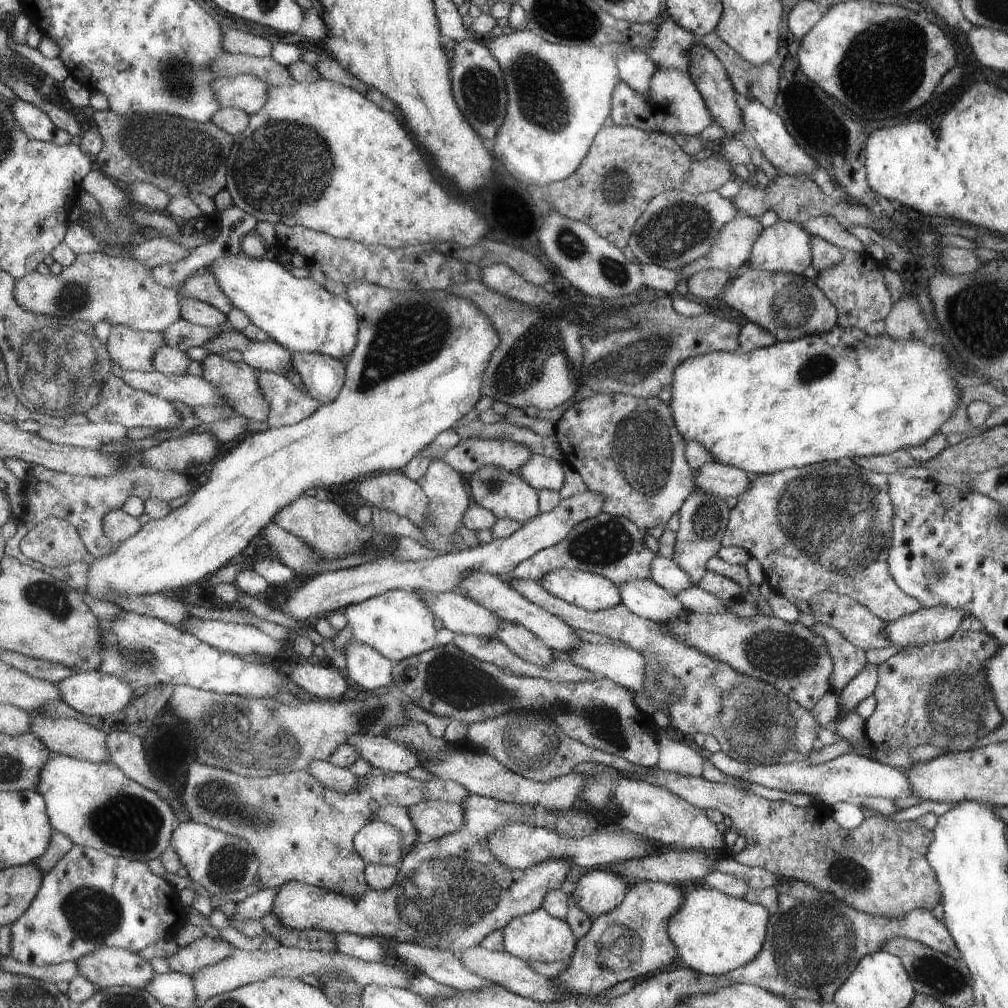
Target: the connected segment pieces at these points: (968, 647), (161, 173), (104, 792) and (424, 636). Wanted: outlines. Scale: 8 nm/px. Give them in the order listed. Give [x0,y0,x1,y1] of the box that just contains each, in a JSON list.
[[864,606,1004,752],[93,111,236,198],[39,755,180,861],[333,589,434,663]]

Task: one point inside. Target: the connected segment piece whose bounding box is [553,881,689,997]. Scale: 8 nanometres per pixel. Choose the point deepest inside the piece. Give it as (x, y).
(632, 939)

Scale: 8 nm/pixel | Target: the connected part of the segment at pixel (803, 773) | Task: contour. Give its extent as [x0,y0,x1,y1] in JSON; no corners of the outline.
[703,748,912,805]

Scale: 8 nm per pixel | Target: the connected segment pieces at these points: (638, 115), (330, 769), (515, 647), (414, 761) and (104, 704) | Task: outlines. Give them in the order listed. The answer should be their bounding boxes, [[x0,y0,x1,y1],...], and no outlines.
[[610,69,712,135],[308,761,359,794],[494,621,555,666],[347,732,422,773],[58,669,142,717]]

